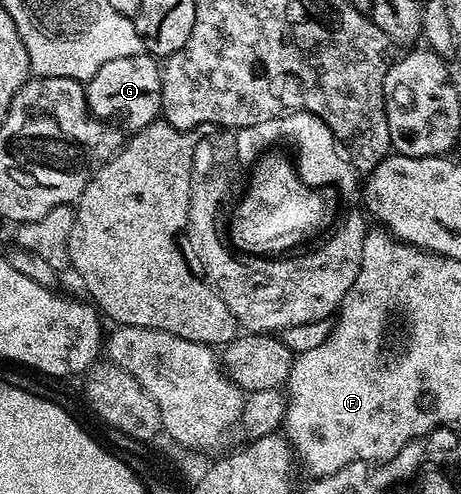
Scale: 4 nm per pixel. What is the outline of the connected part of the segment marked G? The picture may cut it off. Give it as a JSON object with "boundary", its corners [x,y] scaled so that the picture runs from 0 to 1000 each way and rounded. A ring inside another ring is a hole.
{"boundary":[[[310,105],[295,113],[260,113],[260,121],[234,121],[184,176],[187,215],[197,231],[206,239],[245,243],[275,265],[312,261],[351,229],[351,144],[345,119],[332,109]]]}

